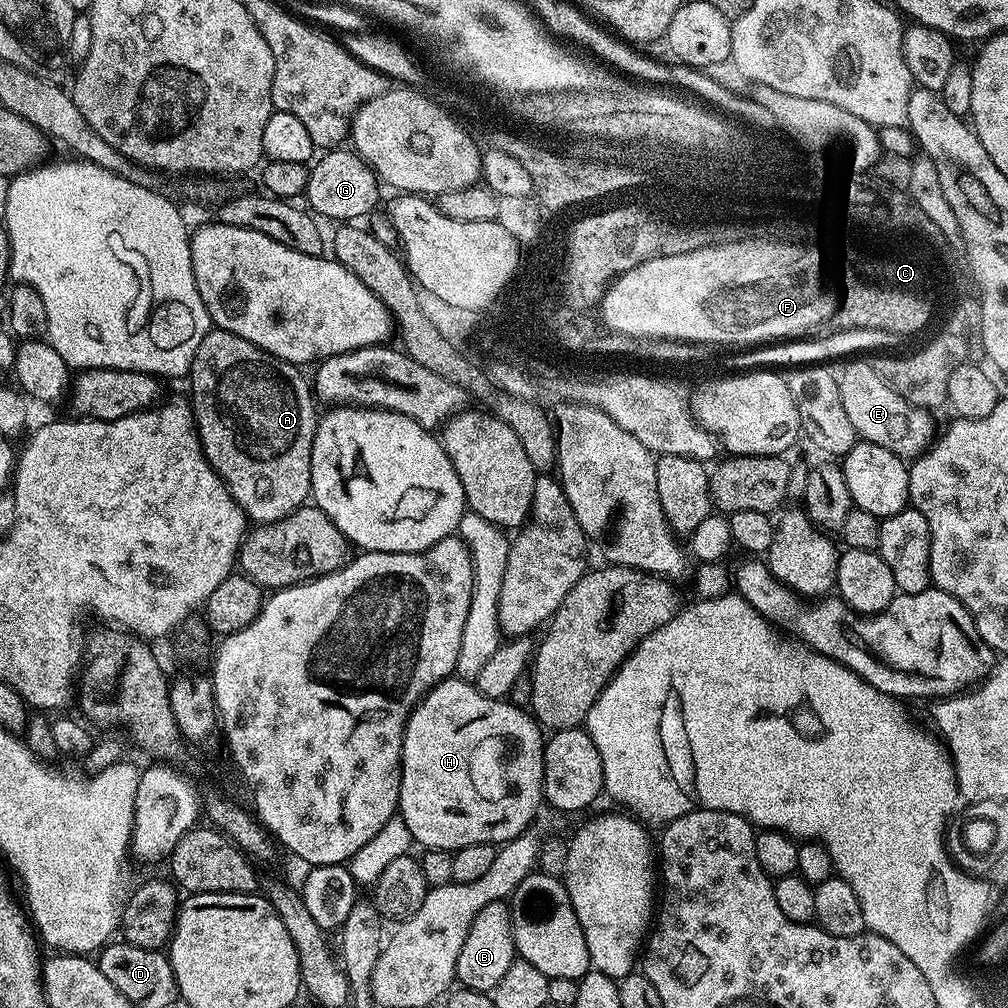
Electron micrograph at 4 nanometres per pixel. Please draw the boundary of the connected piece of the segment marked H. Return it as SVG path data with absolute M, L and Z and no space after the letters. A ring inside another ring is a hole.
M449 678L443 680L441 684L436 684L431 688L430 691L424 695L424 699L412 709L412 713L408 715L408 721L404 727L404 741L402 742L402 758L400 759L400 806L398 809L399 819L406 822L406 826L410 826L410 834L412 835L413 841L417 845L421 844L421 849L431 850L434 848L441 848L443 852L457 852L460 848L465 848L471 844L491 844L493 846L499 846L508 843L509 840L513 840L515 836L522 835L523 832L529 831L532 819L536 816L536 811L539 810L540 804L542 808L542 801L544 800L544 741L546 739L545 733L542 731L541 725L538 723L535 716L532 715L531 711L519 708L518 706L509 703L507 699L495 700L494 698L486 698L476 689L475 683L469 682L464 678Z

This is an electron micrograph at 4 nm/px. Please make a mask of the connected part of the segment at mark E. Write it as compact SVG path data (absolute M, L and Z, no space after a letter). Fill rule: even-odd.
M852 358L844 369L838 372L838 394L842 394L842 406L854 425L860 440L869 440L878 446L886 446L901 458L915 458L931 448L937 435L938 427L932 421L933 413L927 408L912 405L902 394L891 388L876 372L871 363L864 358Z

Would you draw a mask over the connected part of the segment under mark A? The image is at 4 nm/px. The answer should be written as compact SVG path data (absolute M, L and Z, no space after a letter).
M218 327L209 329L206 337L202 338L202 343L198 346L198 352L194 356L194 362L191 363L188 375L188 382L192 386L190 403L192 417L196 419L196 437L200 440L200 448L204 451L204 456L210 462L210 466L224 479L224 485L230 490L236 505L244 511L245 517L249 521L254 520L252 522L257 525L276 523L288 515L294 514L299 508L309 503L312 494L310 458L314 450L318 411L316 412L317 401L314 399L313 389L310 387L309 381L307 384L301 372L303 371L297 365L289 363L288 360L280 359L268 351L263 351L260 347L254 346L252 342L246 341L246 338L241 338Z

